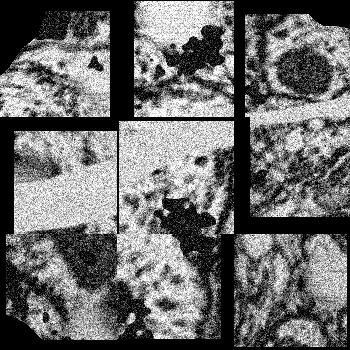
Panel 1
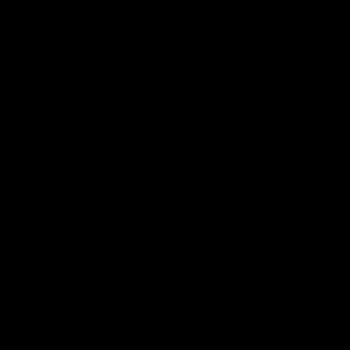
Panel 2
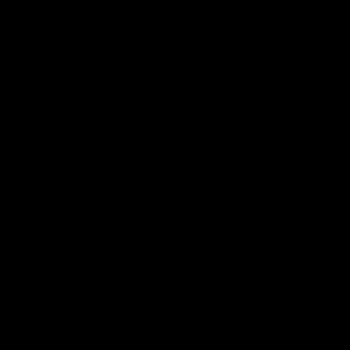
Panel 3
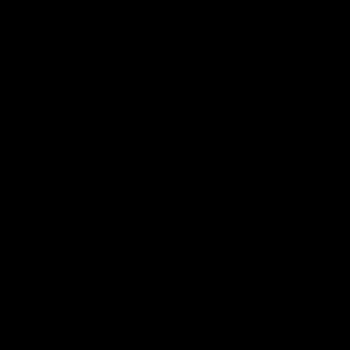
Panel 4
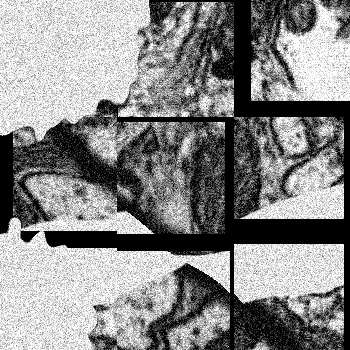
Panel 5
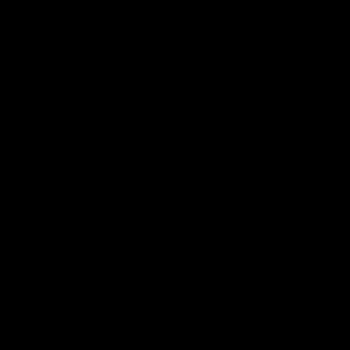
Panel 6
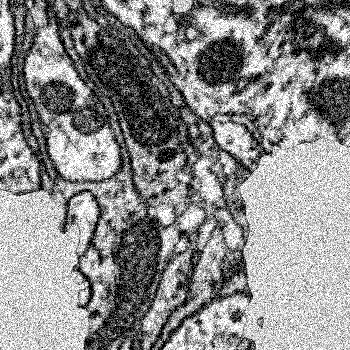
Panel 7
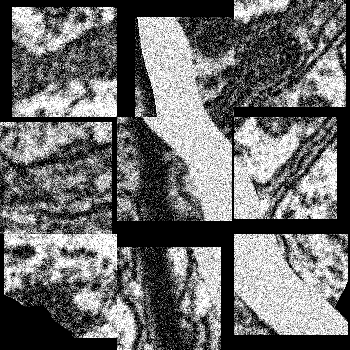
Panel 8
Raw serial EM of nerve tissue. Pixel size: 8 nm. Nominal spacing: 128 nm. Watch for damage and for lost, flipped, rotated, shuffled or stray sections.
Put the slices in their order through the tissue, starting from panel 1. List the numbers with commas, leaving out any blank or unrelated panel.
1, 5, 7, 8

